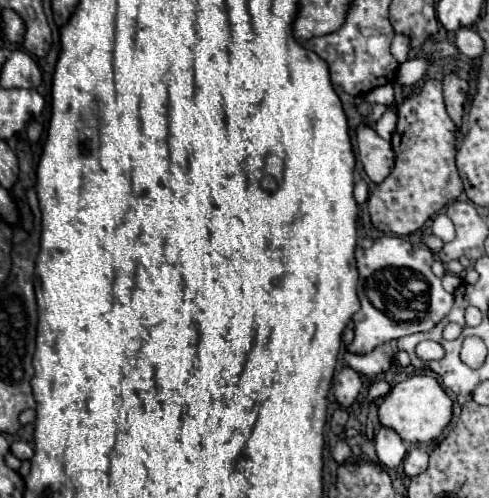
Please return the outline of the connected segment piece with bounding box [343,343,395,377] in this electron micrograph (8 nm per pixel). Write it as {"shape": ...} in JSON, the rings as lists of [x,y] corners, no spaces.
{"shape":[[[383,343],[383,345],[379,345],[377,349],[373,349],[367,355],[345,353],[343,359],[357,373],[367,375],[367,377],[375,377],[375,375],[381,375],[381,373],[387,373],[389,371],[391,361],[393,361],[393,355],[395,355],[395,349],[391,347],[391,343]]]}

